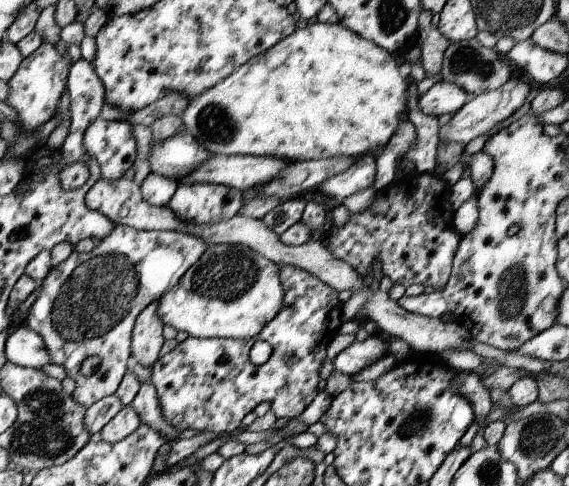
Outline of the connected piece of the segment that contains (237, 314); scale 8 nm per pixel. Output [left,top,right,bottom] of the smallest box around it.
[158,244,283,339]

